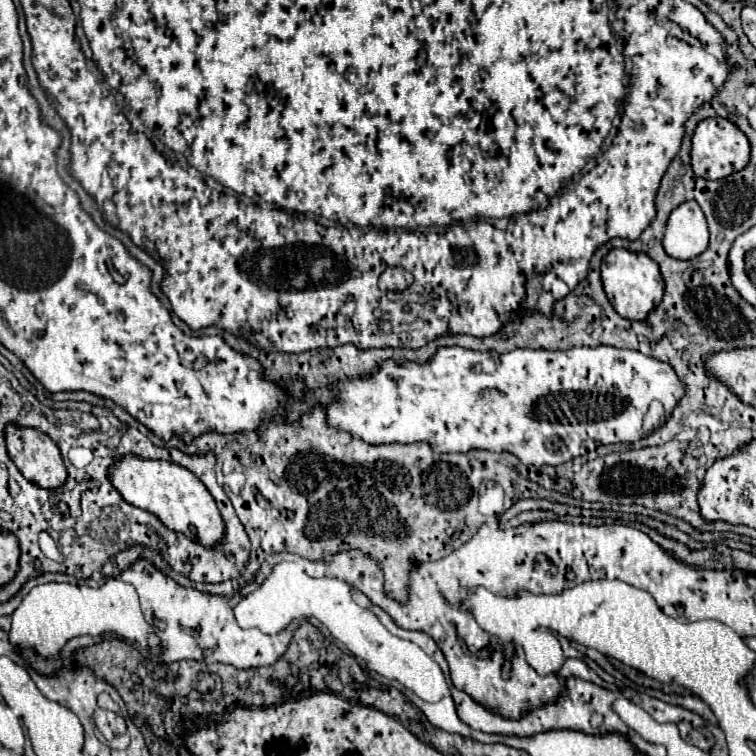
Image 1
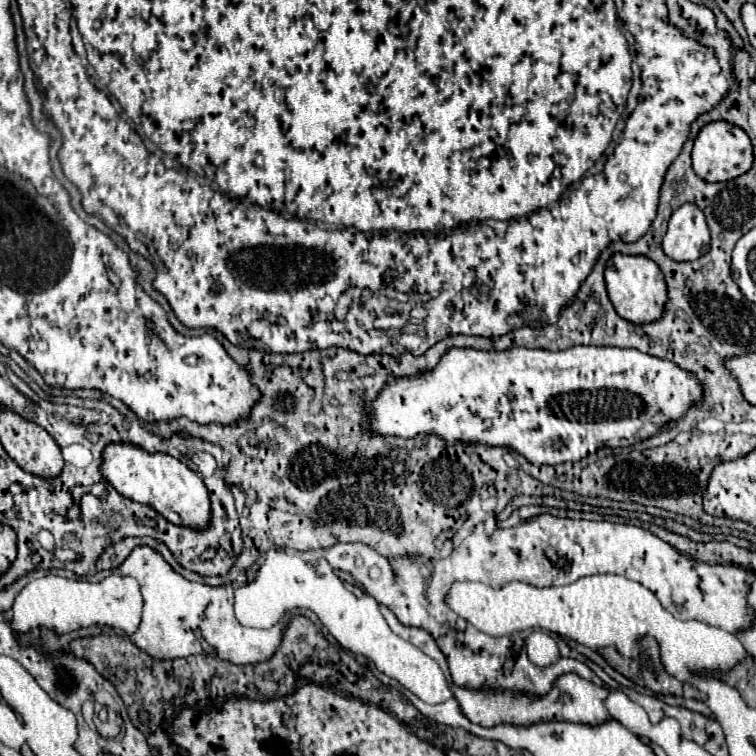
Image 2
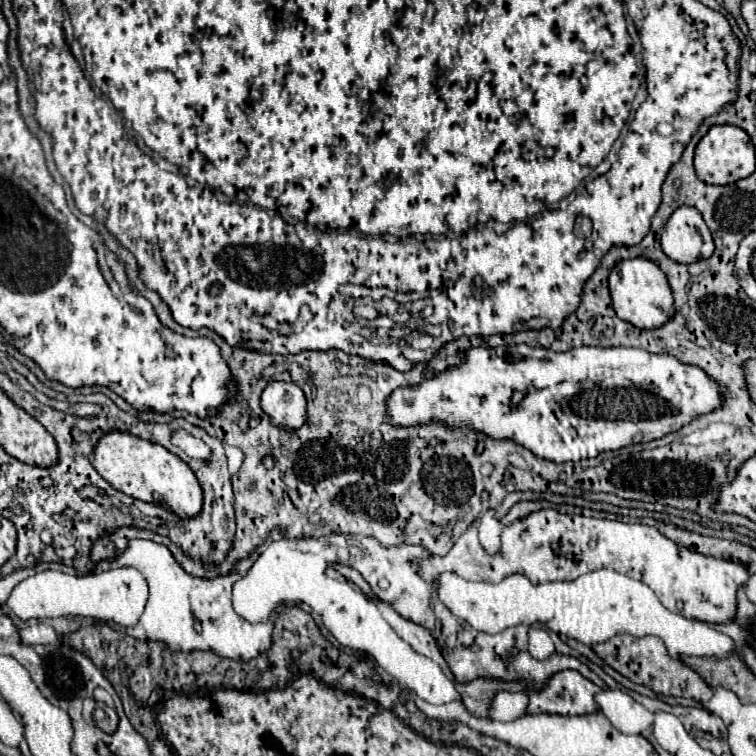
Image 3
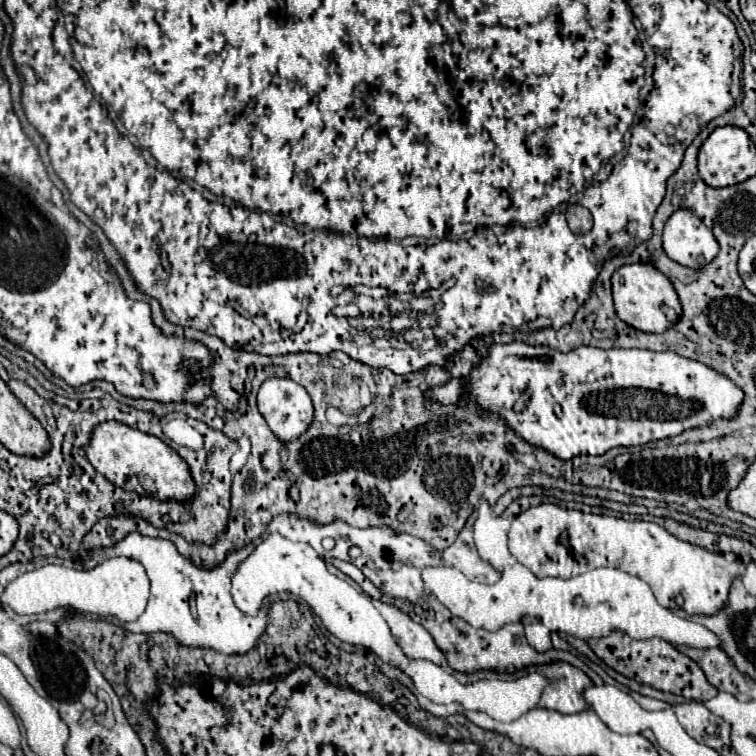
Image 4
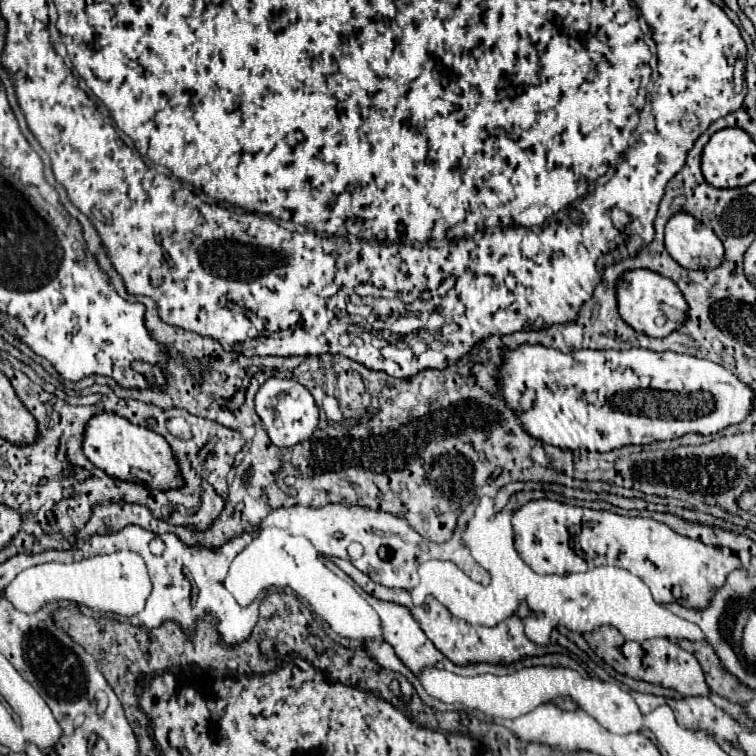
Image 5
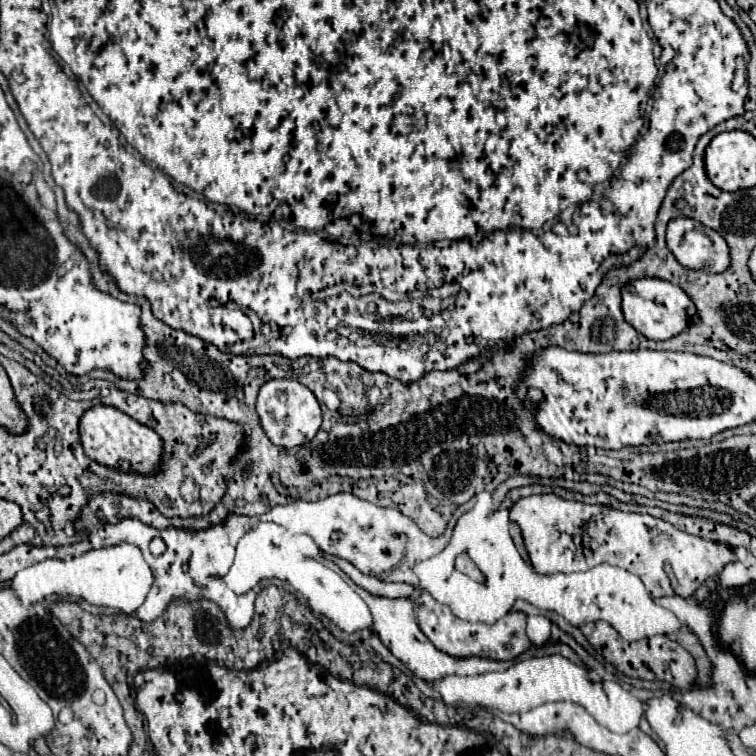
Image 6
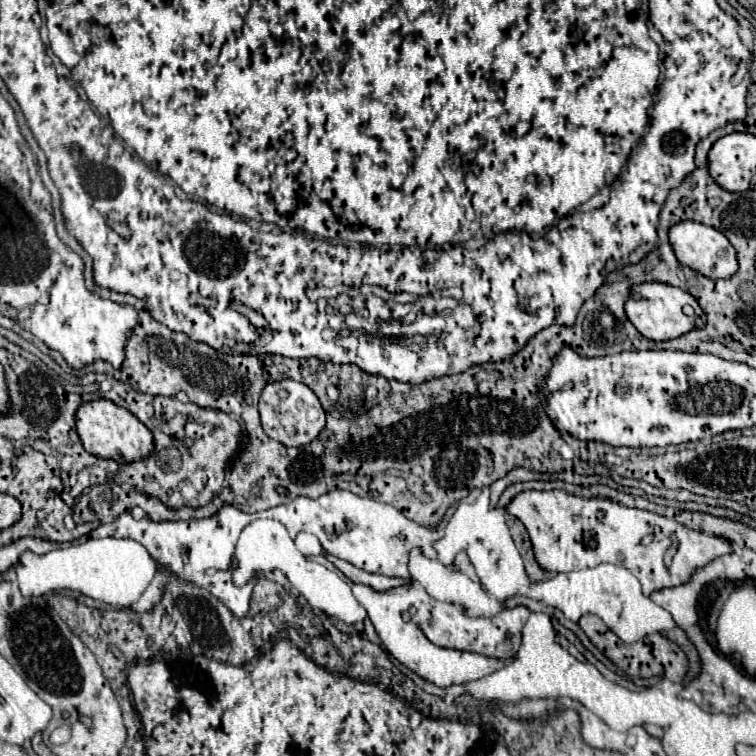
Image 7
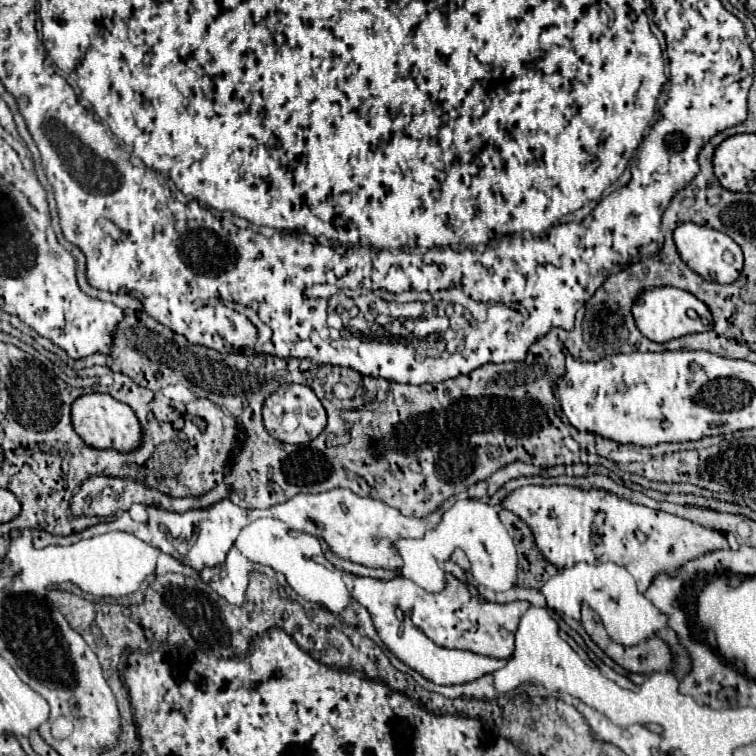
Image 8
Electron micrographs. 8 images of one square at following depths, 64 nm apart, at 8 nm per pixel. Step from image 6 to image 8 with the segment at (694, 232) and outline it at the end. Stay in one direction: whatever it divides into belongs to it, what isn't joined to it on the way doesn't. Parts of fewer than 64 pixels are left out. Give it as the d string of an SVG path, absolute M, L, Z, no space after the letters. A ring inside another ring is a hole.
M680 224L674 230L674 242L678 246L680 258L696 272L700 274L704 280L712 280L712 282L720 282L720 284L732 284L740 278L742 274L742 266L744 266L744 256L740 246L726 236L724 232L718 232L714 228L706 228L706 226L698 226L698 224Z

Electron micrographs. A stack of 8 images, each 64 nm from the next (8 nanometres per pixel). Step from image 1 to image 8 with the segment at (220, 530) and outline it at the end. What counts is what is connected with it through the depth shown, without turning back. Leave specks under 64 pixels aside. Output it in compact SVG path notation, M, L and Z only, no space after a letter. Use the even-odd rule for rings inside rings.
M102 392L82 394L72 402L72 424L76 434L92 448L116 448L128 452L140 444L140 436L142 436L140 422L136 420L132 408L112 398L110 394L102 394Z

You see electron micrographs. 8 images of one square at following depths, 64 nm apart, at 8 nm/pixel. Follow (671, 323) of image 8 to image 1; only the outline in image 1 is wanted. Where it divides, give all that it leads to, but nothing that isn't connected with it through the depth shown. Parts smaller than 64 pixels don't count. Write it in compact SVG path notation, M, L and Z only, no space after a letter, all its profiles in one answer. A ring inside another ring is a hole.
M612 250L602 262L602 284L614 310L628 320L646 320L650 312L662 302L664 280L658 264L648 254Z

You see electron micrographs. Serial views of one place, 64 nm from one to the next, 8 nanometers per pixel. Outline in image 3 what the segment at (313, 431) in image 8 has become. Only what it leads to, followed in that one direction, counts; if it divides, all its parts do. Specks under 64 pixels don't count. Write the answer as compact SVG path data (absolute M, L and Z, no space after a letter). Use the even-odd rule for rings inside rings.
M268 382L262 390L260 406L270 422L286 432L298 430L308 418L308 400L294 382Z

